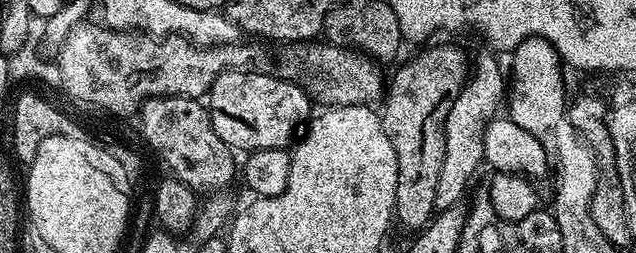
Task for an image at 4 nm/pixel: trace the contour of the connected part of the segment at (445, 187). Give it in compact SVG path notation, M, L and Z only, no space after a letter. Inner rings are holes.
M484 52L478 55L477 65L475 61L475 72L466 80L465 86L462 87L459 96L449 104L449 110L445 116L445 158L443 159L443 167L439 171L439 187L437 188L438 210L458 204L462 200L461 196L464 195L465 187L468 185L473 172L479 167L482 168L485 159L485 152L483 151L485 128L489 126L490 121L498 116L499 110L497 108L500 105L502 108L503 98L507 93L507 77L501 74L501 69L497 66L496 59L498 60L498 58L492 52Z

